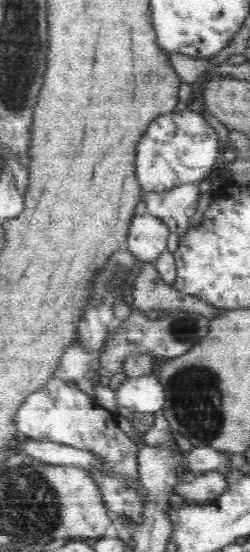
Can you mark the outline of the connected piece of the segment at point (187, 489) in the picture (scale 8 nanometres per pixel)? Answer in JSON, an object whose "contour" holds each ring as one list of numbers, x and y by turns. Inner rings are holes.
{"contour":[[212,470,207,473,197,475,196,479,191,483,178,482,173,487,175,494,183,498,184,503,189,505,209,504,217,499,221,493,227,491,227,482,218,470]]}

